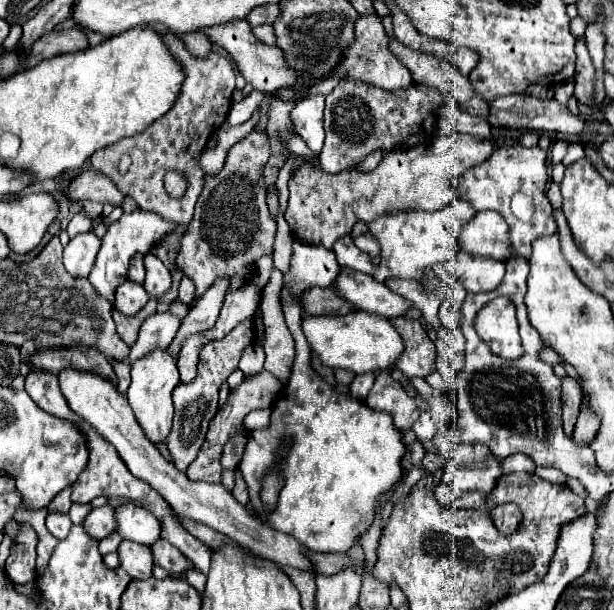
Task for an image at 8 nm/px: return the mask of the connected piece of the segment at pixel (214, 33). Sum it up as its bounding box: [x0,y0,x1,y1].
[200,19,296,95]

